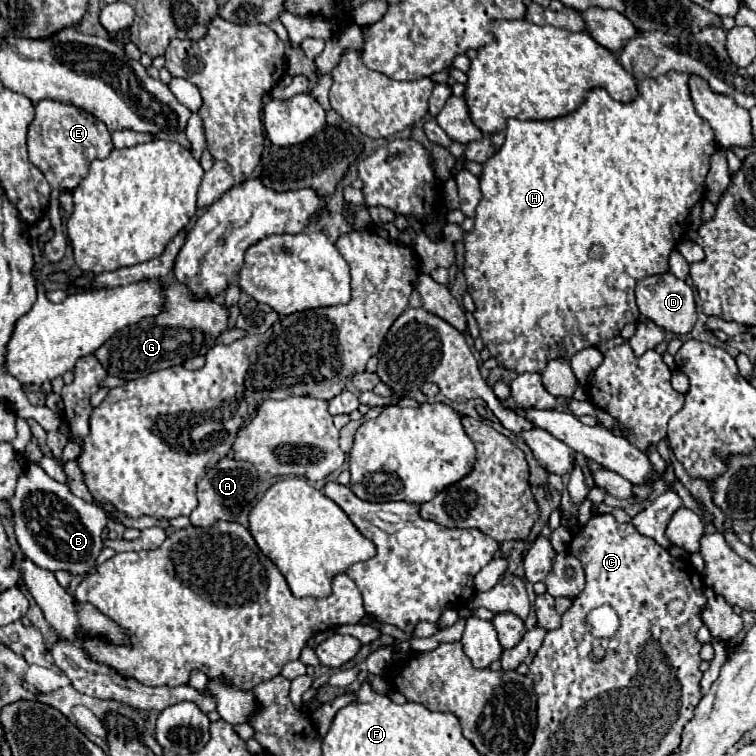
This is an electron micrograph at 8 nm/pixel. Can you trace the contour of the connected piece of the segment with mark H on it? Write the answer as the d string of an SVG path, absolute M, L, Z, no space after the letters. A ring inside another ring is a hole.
M668 72L656 78L644 78L638 82L640 96L628 104L616 102L610 94L602 88L596 88L586 94L582 106L568 114L554 120L514 120L510 118L506 124L506 140L502 148L482 164L480 186L482 186L482 200L476 208L474 228L464 234L464 278L468 284L468 294L472 296L476 310L472 316L478 322L480 338L484 346L490 350L490 356L498 362L498 366L512 370L516 374L524 372L538 372L542 374L550 360L566 360L590 346L598 346L620 334L620 330L636 322L640 318L636 300L634 300L634 286L640 278L652 274L668 272L668 256L676 248L678 240L684 236L686 218L690 208L704 198L706 191L706 174L710 170L710 156L717 149L717 143L712 136L710 124L700 118L694 110L690 90L688 90L688 74L684 72Z

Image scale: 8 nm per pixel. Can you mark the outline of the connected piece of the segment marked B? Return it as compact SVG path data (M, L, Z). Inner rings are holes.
M28 462L28 468L20 474L10 506L20 550L38 568L50 572L66 570L72 576L94 570L96 558L104 548L102 532L108 522L108 516L100 506L74 496L66 484L52 480L36 462Z

